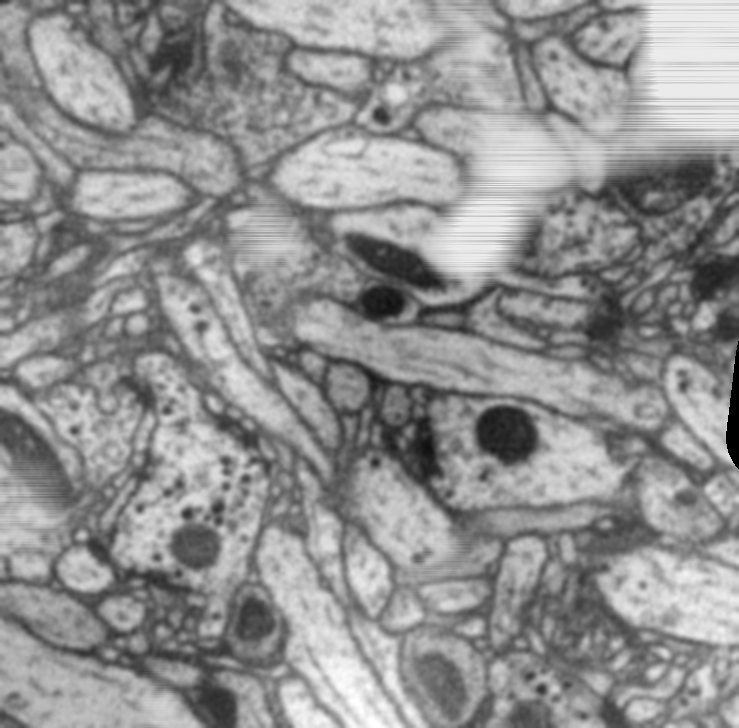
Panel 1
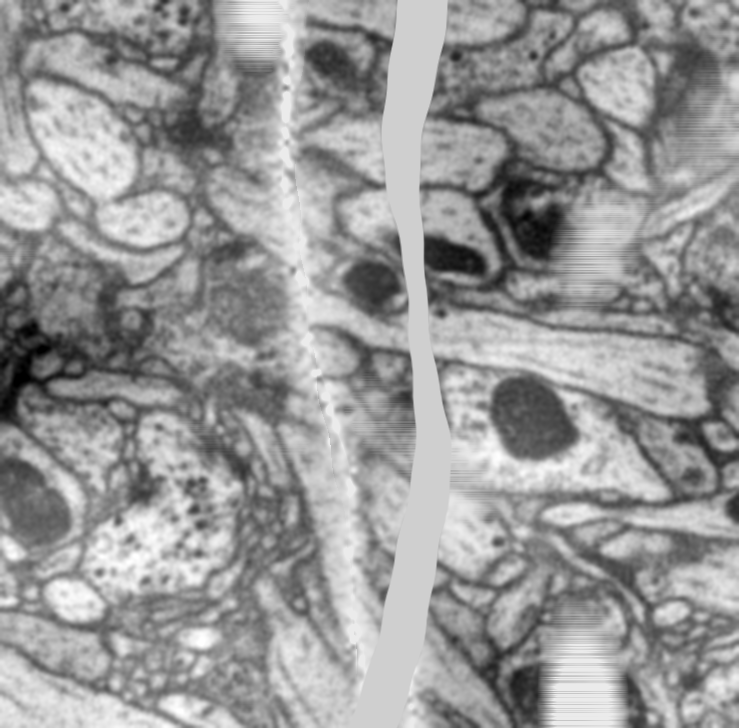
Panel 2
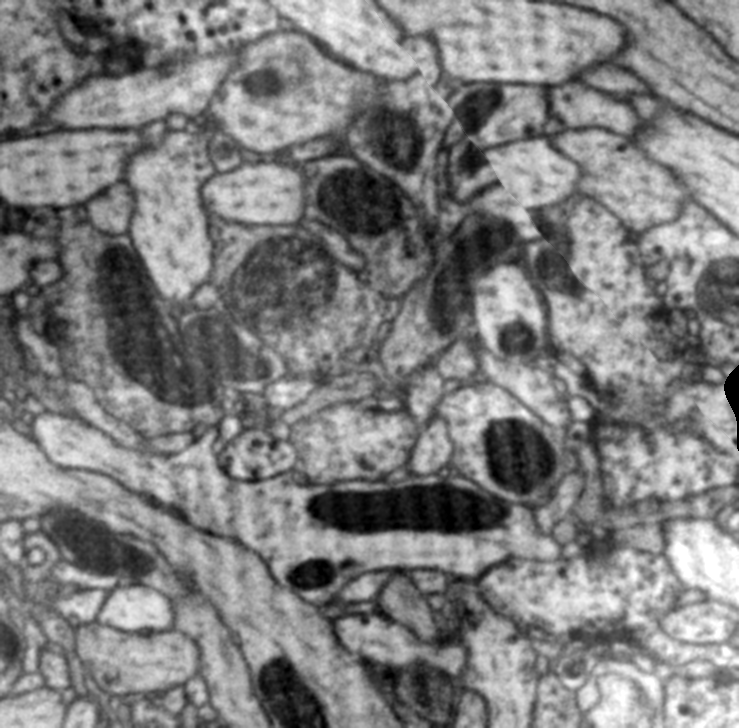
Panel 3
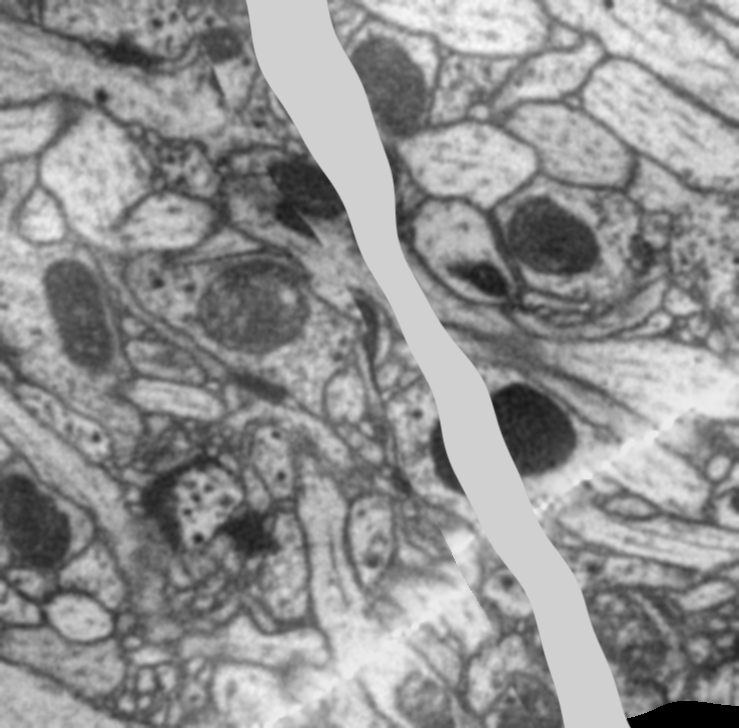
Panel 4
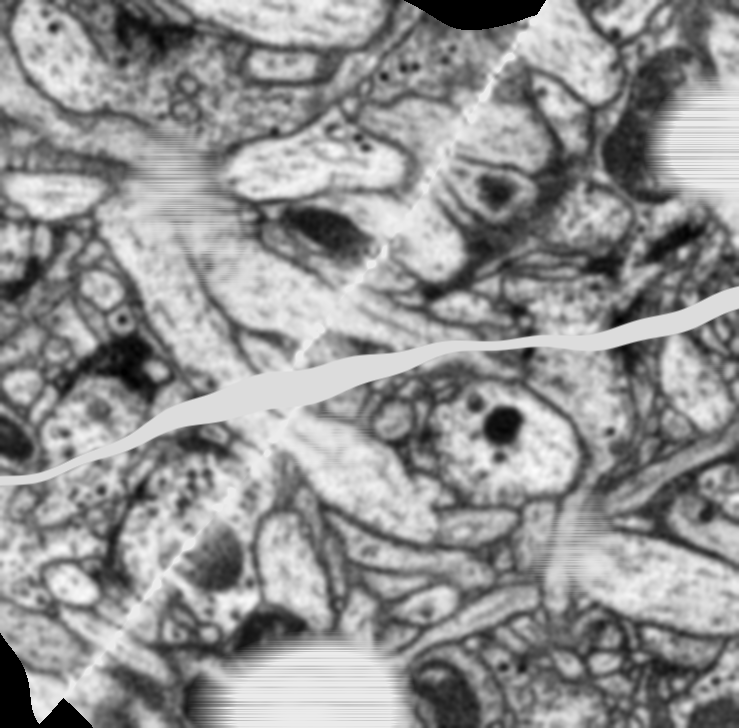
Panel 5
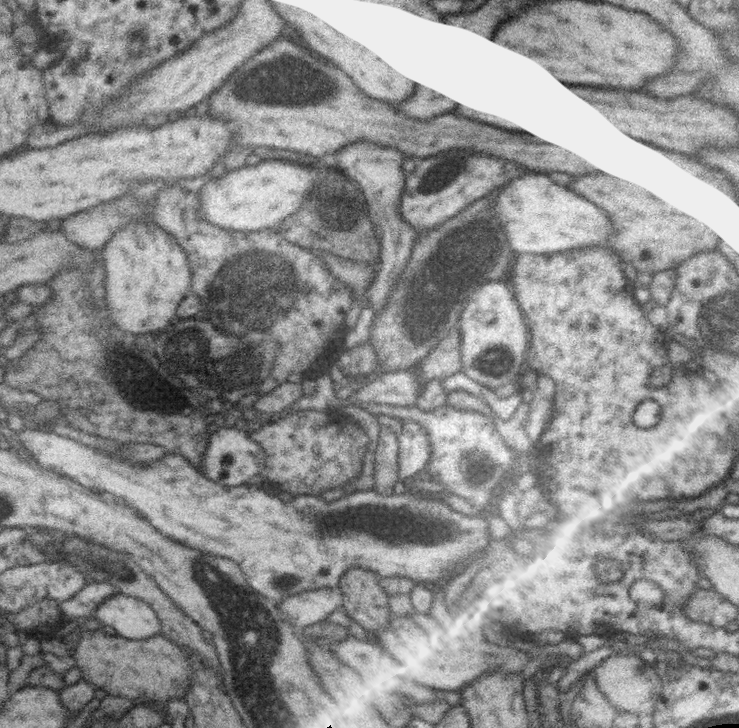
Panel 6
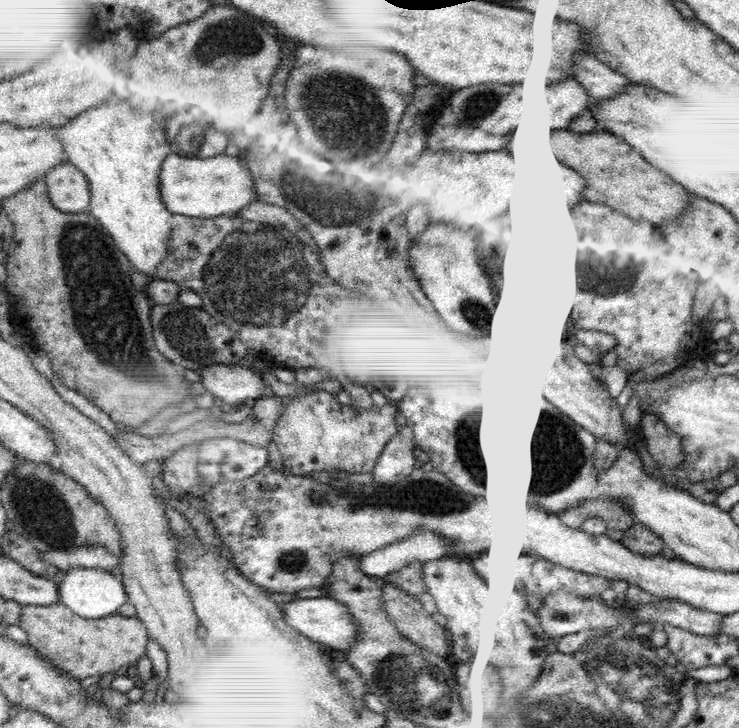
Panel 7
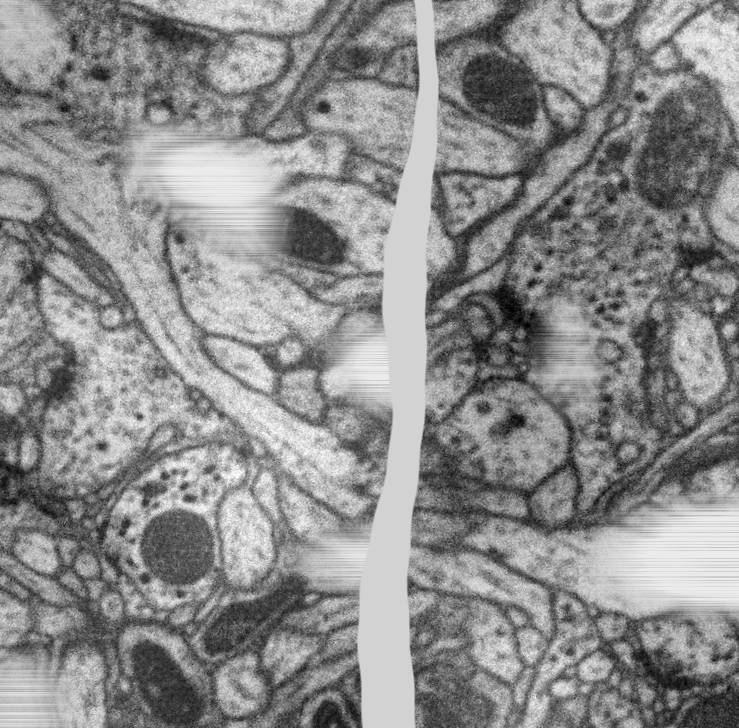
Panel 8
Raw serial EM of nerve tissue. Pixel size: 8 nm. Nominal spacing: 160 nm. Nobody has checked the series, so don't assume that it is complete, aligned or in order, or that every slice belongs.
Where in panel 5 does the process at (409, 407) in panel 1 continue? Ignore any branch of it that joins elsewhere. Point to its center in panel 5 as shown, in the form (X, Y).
(393, 420)

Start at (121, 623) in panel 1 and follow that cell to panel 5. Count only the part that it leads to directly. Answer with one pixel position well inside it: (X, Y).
(89, 626)

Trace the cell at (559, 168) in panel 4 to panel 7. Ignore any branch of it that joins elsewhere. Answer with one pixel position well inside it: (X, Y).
(615, 174)

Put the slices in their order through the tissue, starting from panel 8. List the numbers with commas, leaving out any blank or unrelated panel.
8, 5, 1, 2, 4, 7, 3, 6

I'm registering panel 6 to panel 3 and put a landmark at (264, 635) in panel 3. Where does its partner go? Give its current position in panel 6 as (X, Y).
(236, 643)

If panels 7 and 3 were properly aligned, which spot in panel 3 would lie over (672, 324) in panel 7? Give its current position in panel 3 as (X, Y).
(620, 305)

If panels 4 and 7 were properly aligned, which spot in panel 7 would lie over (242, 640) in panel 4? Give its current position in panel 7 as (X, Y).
(247, 608)

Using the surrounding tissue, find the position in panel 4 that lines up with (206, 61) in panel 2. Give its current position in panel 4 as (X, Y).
(190, 69)

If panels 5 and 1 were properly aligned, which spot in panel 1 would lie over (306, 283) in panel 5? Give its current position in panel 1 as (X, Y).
(316, 295)

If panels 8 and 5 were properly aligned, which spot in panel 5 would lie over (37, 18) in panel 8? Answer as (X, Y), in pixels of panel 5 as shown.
(56, 20)

